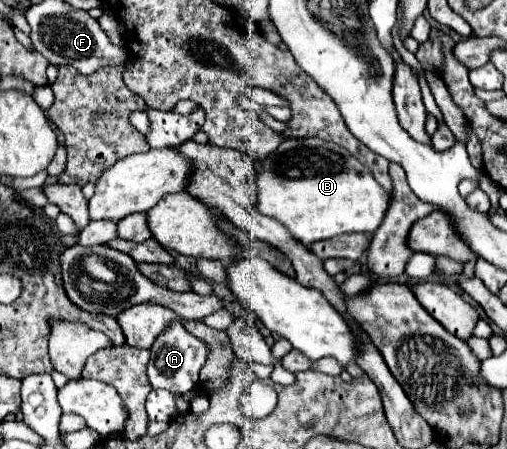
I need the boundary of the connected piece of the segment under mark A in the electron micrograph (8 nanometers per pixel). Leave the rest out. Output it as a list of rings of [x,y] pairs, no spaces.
[[[173,320],[165,328],[165,332],[161,332],[155,338],[151,346],[151,360],[147,364],[147,378],[151,388],[165,388],[173,394],[185,394],[193,390],[199,378],[199,370],[205,364],[207,356],[209,356],[209,346],[203,340],[189,334],[181,320]]]

